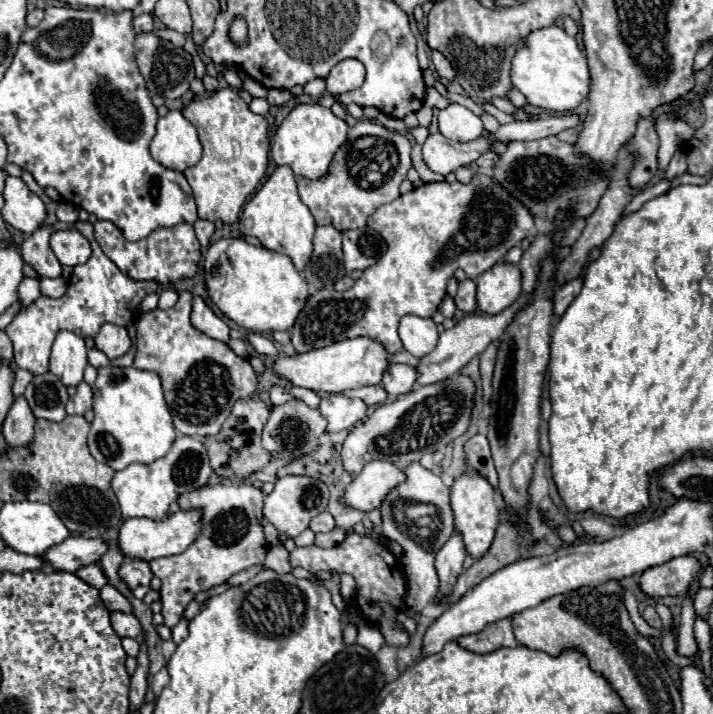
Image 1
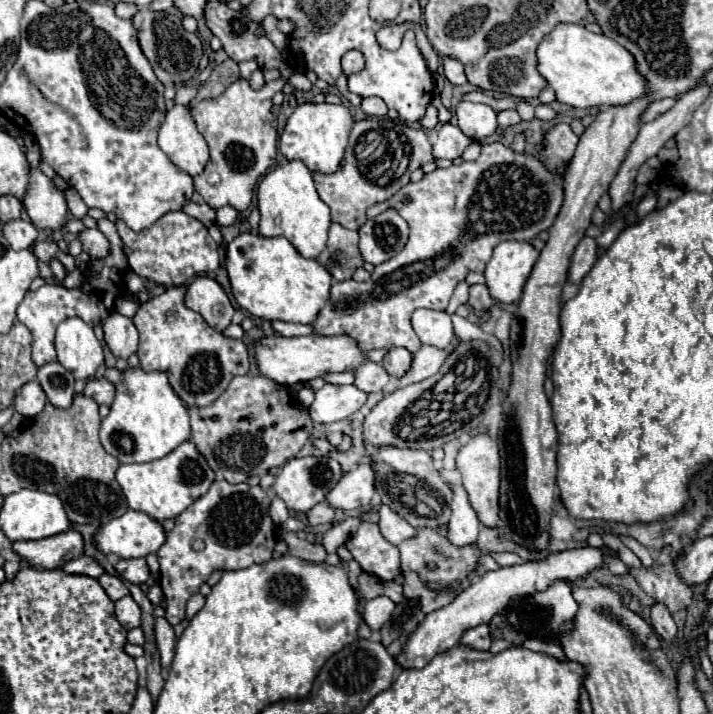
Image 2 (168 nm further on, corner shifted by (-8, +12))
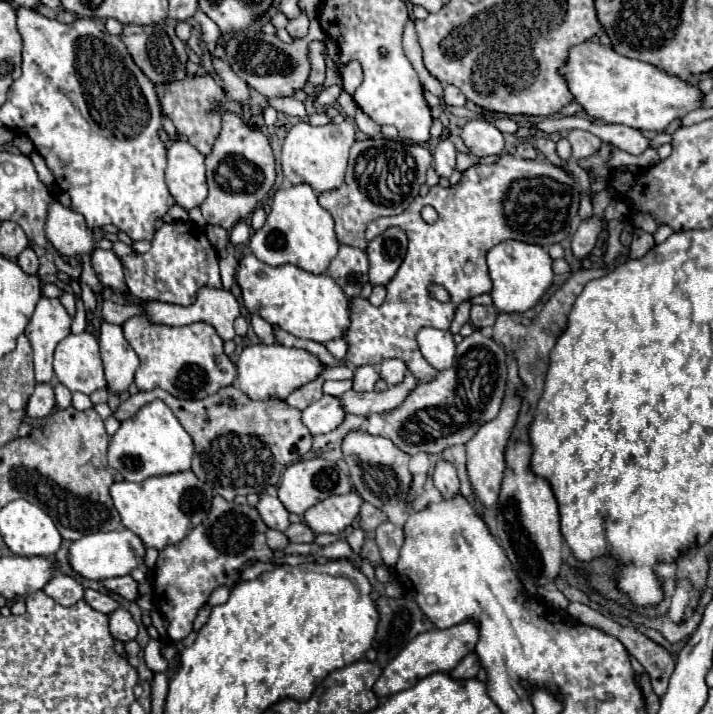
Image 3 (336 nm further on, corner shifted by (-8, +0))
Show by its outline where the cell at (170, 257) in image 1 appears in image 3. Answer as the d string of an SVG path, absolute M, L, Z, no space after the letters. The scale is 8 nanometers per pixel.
M192 222L162 224L152 240L152 248L146 254L130 256L130 250L126 250L122 252L122 262L124 262L126 286L130 294L140 298L142 302L158 300L158 302L188 306L194 302L198 288L222 286L218 274L218 254L208 242L204 230Z

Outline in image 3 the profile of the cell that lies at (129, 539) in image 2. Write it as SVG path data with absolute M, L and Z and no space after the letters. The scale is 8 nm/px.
M128 528L112 530L112 532L96 532L82 536L82 540L76 540L70 548L70 566L82 574L88 580L106 580L116 576L126 576L134 568L138 568L146 556L146 546L140 540L138 534L134 534Z

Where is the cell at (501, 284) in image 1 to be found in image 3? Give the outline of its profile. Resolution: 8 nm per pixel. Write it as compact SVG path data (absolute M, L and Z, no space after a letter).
M506 240L496 244L488 252L488 270L492 278L492 300L500 312L506 314L522 314L538 304L544 292L552 286L552 260L542 246Z

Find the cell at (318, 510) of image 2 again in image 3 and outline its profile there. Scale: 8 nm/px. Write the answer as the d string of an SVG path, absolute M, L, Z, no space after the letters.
M304 522L290 524L290 528L286 530L286 536L290 538L290 542L308 542L308 544L312 544L316 540L316 532Z

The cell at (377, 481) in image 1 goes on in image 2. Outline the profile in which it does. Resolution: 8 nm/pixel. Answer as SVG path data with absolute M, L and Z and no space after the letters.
M362 462L354 470L346 472L342 480L328 492L326 502L336 510L364 510L374 494L374 468L370 462Z

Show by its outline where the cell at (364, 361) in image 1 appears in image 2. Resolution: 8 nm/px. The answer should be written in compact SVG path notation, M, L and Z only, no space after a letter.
M264 336L254 346L254 362L262 376L274 380L282 386L292 386L296 382L308 382L312 378L330 374L356 370L362 362L366 362L362 350L350 336L300 336L300 338L284 338L284 336Z

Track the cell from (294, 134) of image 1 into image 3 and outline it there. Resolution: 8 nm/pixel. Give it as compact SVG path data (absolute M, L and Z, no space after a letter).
M302 120L290 128L282 144L282 172L290 180L290 184L310 184L318 194L326 190L334 190L342 186L348 150L354 144L354 126L350 120L340 124L326 124L326 126L312 126L310 122Z

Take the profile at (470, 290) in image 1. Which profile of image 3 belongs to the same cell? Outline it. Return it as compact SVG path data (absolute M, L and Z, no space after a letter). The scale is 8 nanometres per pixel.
M472 306L470 312L470 322L476 328L484 328L484 326L492 326L498 318L498 310L494 306Z

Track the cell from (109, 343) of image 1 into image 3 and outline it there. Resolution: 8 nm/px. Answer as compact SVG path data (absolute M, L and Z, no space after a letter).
M102 322L98 342L100 342L100 356L104 362L108 388L114 390L116 394L122 394L132 384L140 360L126 342L122 328L118 324Z

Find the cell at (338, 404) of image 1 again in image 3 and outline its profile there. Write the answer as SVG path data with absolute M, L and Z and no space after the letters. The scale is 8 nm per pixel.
M322 396L318 402L310 404L302 412L302 422L308 426L308 430L316 434L328 434L336 430L346 418L342 400L336 396Z

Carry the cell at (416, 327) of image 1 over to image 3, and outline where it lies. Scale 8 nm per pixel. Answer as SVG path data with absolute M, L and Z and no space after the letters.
M420 328L418 332L418 346L422 356L436 368L446 370L454 364L454 352L456 344L452 340L452 334L448 330L438 328Z

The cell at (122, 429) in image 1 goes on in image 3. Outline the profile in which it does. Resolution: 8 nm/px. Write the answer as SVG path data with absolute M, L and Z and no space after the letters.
M152 400L150 404L142 406L134 418L124 420L116 434L110 438L108 464L114 470L118 470L124 476L124 480L142 482L150 476L188 470L192 462L192 452L192 438L182 428L174 412L162 400Z

